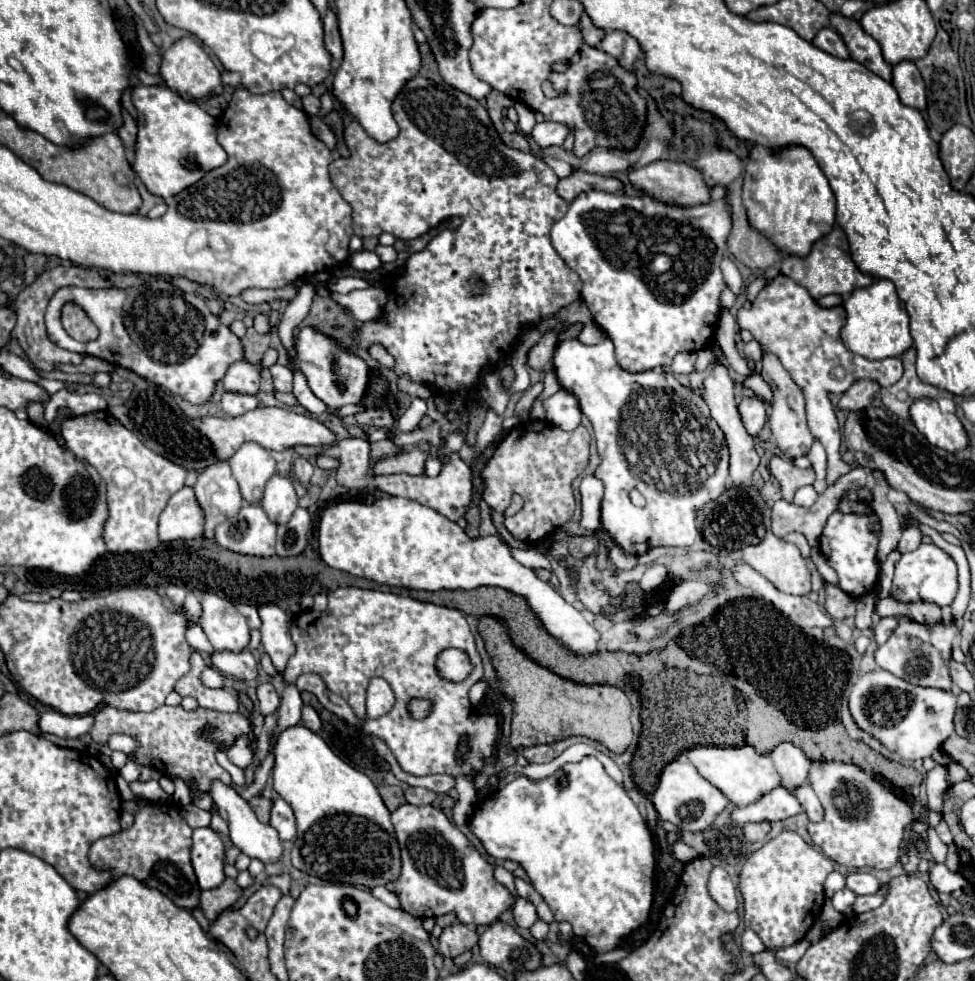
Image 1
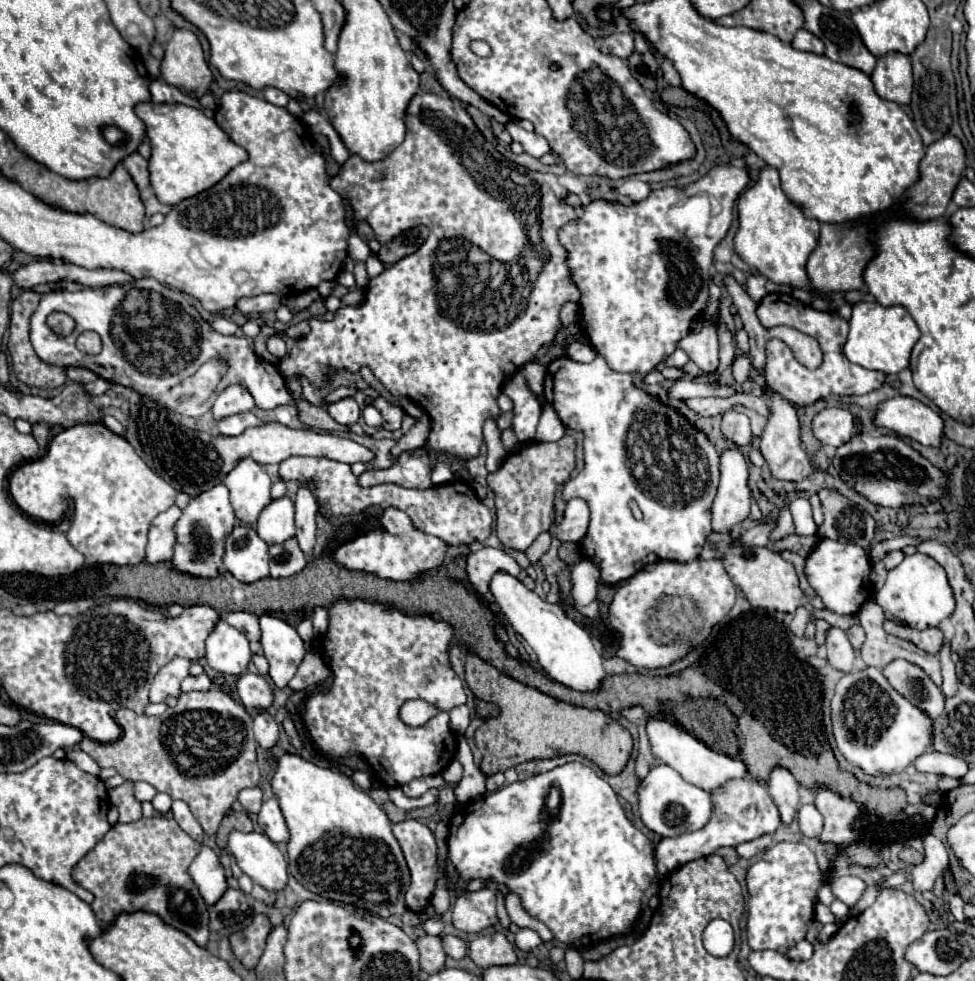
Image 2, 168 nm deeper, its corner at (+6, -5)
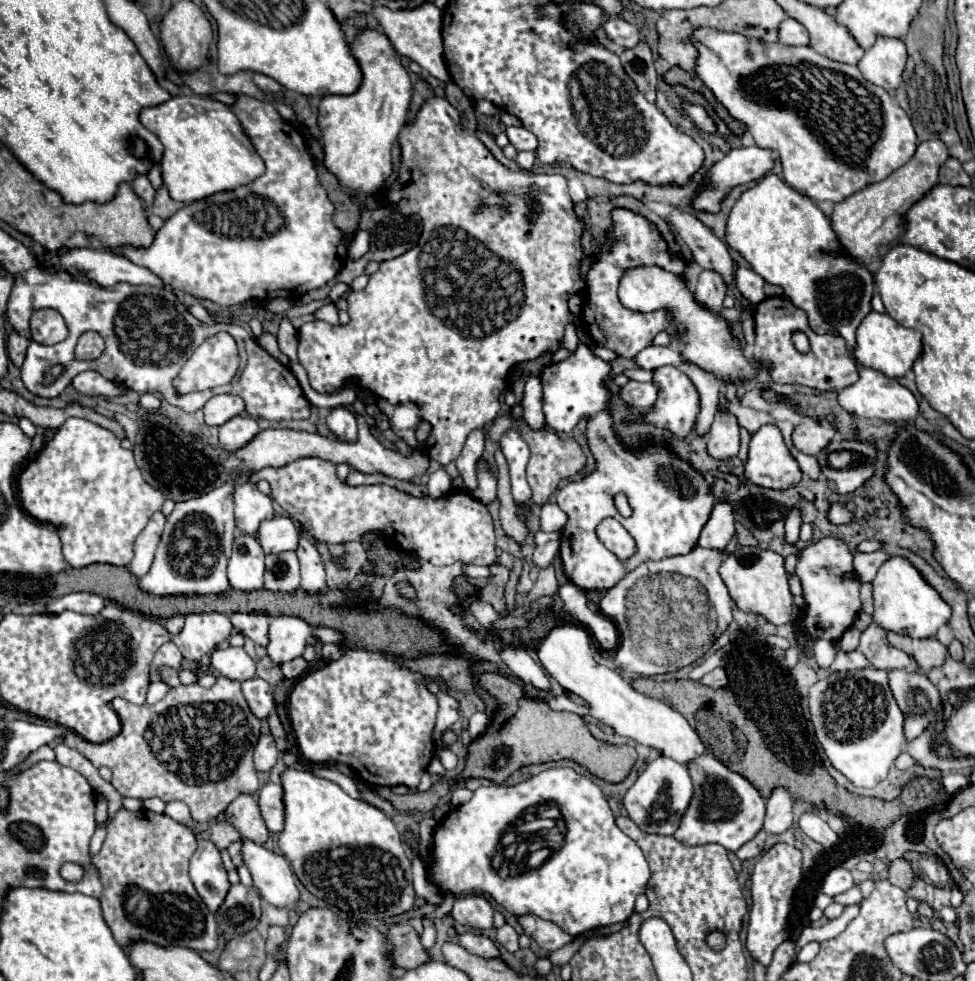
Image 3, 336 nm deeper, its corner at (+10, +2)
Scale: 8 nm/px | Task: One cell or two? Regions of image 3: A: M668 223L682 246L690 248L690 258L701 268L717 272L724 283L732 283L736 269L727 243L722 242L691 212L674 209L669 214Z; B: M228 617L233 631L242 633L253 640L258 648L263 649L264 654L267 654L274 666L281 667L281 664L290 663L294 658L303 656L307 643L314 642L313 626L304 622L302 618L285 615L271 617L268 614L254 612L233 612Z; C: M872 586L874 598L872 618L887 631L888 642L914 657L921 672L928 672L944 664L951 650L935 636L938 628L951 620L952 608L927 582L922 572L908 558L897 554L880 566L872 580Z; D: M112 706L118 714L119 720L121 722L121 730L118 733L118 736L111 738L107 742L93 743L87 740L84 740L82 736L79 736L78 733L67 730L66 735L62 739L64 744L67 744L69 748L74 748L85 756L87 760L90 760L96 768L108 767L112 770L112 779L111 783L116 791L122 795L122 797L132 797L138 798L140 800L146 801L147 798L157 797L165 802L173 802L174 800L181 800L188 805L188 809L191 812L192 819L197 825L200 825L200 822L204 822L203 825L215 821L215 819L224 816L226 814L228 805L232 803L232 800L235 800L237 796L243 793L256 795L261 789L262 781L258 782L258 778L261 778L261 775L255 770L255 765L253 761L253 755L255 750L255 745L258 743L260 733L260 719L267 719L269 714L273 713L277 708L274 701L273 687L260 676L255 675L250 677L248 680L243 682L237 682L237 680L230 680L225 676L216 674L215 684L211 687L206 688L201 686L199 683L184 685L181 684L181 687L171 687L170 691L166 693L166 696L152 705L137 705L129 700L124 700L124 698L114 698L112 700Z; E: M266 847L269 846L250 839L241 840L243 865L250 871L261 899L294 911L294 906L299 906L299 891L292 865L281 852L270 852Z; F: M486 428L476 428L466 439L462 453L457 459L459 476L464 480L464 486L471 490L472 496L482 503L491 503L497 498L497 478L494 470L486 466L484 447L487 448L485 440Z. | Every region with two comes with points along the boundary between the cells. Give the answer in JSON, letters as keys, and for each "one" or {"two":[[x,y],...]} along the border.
{"A":"one","B":{"two":[[271,617],[266,632],[266,644],[263,649]]},"C":{"two":[[887,631],[891,630],[907,634],[912,638],[934,637]]},"D":{"two":[[241,682],[240,689],[247,706],[259,719]]},"E":"one","F":{"two":[[483,458],[476,464],[477,485],[471,490]]}}

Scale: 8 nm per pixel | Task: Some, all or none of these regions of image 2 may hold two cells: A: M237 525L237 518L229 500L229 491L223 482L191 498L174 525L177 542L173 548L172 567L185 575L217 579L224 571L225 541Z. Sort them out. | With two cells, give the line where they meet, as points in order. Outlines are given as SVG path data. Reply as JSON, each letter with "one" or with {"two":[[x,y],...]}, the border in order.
{"A":"one"}

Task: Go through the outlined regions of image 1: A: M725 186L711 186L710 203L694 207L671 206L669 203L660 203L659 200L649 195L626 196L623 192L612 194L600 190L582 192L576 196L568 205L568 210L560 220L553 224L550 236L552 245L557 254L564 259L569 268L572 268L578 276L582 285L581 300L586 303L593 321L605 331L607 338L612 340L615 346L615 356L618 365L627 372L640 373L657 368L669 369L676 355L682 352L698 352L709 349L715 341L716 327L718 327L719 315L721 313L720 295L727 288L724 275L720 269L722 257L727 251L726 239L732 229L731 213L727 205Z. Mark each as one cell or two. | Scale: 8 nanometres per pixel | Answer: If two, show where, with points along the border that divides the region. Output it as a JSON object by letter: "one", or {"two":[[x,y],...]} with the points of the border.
{"A":"one"}

